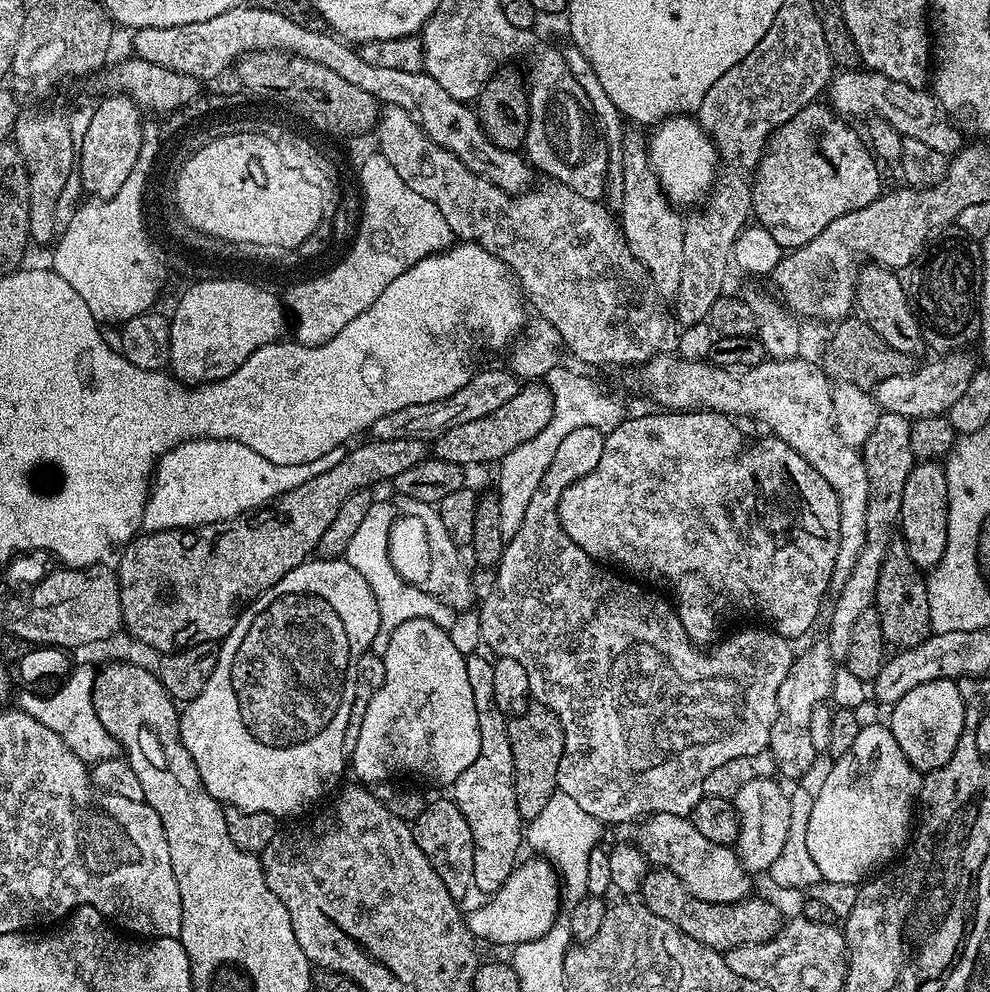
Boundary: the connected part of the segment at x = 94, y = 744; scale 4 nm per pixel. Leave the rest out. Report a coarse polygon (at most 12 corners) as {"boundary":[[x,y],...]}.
{"boundary":[[75,665],[49,696],[24,690],[19,711],[85,762],[111,760],[98,722],[94,668]]}

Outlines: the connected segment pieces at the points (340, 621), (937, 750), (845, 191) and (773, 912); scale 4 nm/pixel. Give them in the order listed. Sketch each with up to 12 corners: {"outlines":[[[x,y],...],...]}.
{"outlines":[[[344,558],[251,601],[180,737],[277,818],[346,772],[380,603]],[[935,679],[890,708],[918,772],[953,756],[965,726],[959,683]],[[827,103],[780,125],[752,216],[781,250],[881,196],[865,137]],[[653,867],[644,907],[721,954],[766,942],[780,908],[745,898],[702,902],[669,868]]]}

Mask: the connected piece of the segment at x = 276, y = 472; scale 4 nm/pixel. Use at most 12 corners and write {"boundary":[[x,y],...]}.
{"boundary":[[234,440],[156,461],[144,532],[271,505],[330,467],[282,466]]}

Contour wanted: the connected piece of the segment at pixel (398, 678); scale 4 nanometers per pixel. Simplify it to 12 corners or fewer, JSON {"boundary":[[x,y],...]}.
{"boundary":[[410,618],[350,753],[368,786],[451,786],[478,706],[448,629]]}

